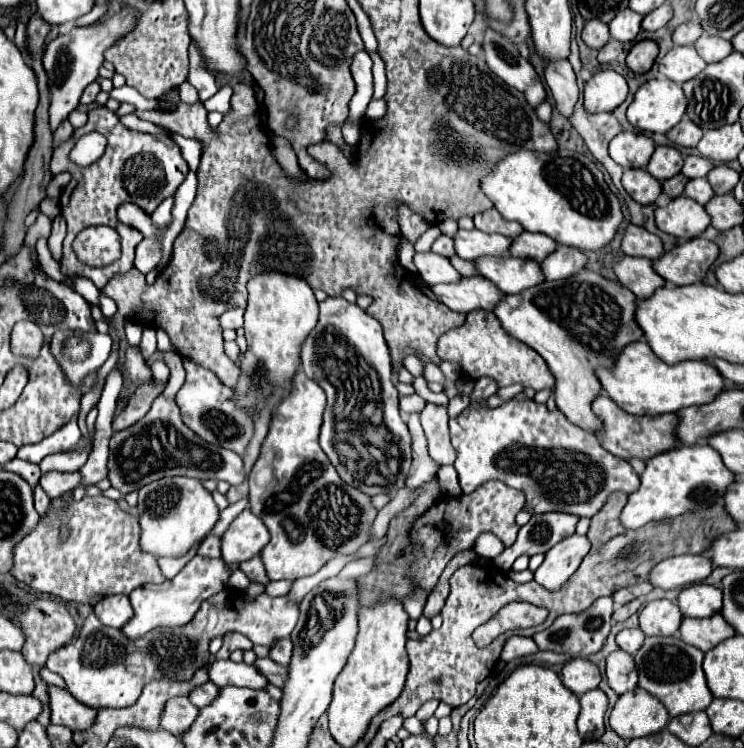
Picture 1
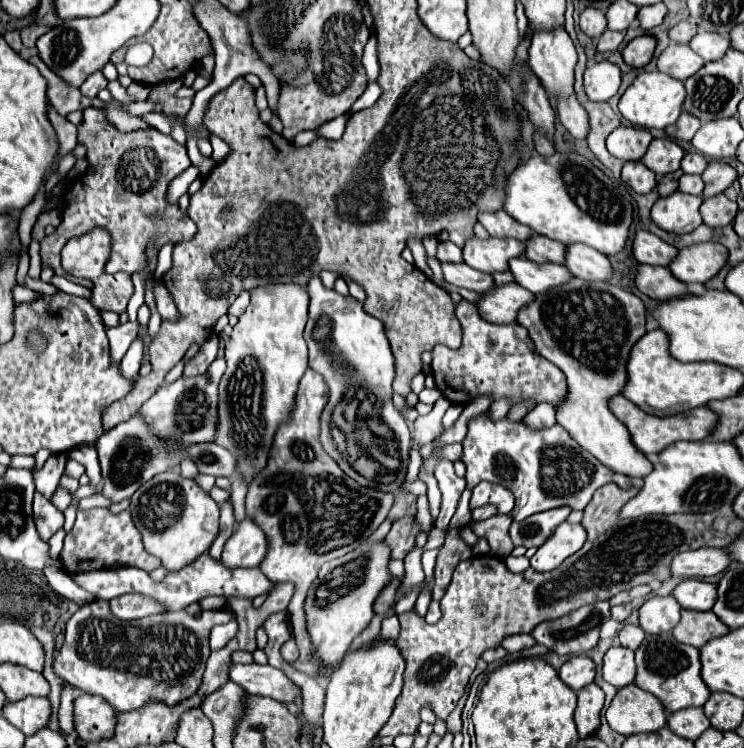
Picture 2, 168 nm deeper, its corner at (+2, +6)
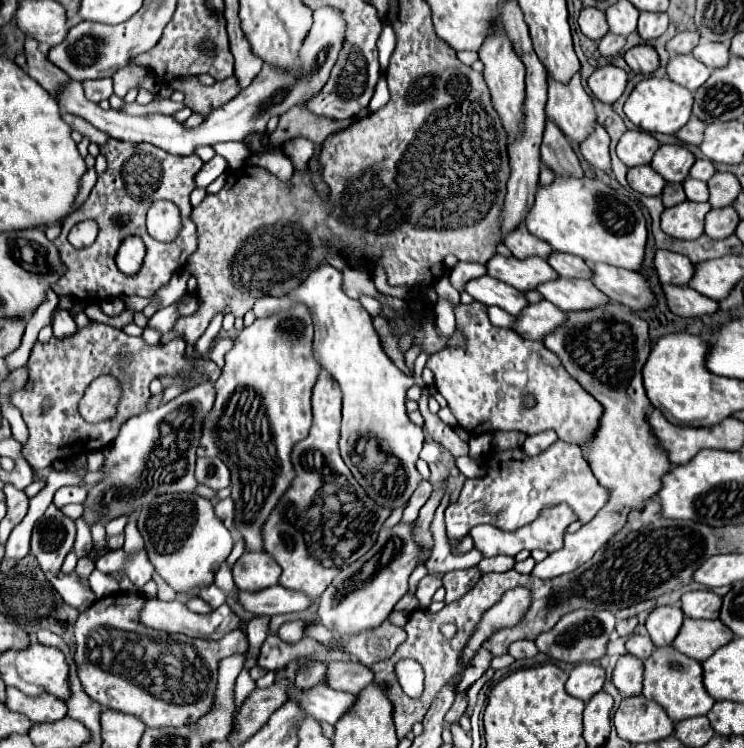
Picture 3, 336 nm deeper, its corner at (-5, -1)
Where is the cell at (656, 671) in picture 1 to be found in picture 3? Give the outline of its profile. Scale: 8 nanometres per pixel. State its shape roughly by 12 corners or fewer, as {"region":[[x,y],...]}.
{"region":[[674,647],[644,663],[642,695],[674,723],[716,703]]}

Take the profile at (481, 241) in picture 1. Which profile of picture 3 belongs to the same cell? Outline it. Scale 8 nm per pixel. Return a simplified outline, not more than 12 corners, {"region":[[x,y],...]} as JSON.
{"region":[[494,255],[488,275],[532,291],[558,279],[546,259]]}

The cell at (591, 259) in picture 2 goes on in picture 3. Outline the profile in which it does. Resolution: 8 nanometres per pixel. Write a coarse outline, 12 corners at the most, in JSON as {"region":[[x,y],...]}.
{"region":[[592,265],[592,283],[632,311],[656,307],[640,273]]}

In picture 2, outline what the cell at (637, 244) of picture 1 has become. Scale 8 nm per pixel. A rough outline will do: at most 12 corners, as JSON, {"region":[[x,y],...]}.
{"region":[[637,230],[633,256],[641,264],[667,266],[677,248]]}

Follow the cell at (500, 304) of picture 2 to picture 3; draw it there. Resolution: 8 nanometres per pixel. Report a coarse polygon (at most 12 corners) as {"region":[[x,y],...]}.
{"region":[[550,301],[528,305],[516,317],[522,337],[542,341],[566,323]]}

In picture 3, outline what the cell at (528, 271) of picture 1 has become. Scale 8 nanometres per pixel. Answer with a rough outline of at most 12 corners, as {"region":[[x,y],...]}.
{"region":[[556,279],[538,291],[562,311],[588,311],[612,299],[586,279]]}

